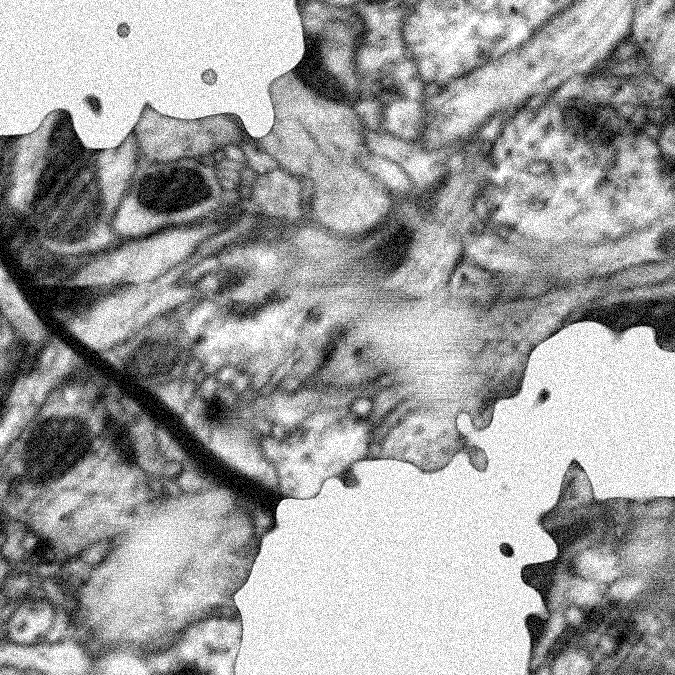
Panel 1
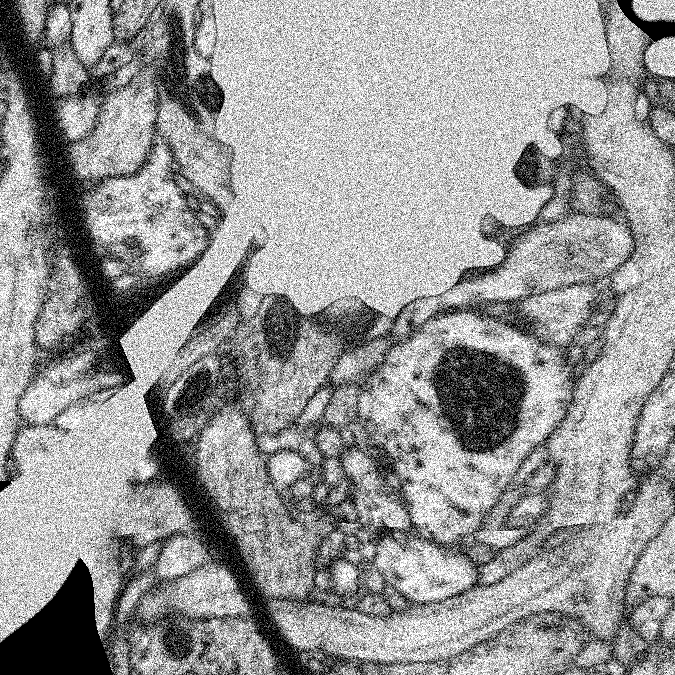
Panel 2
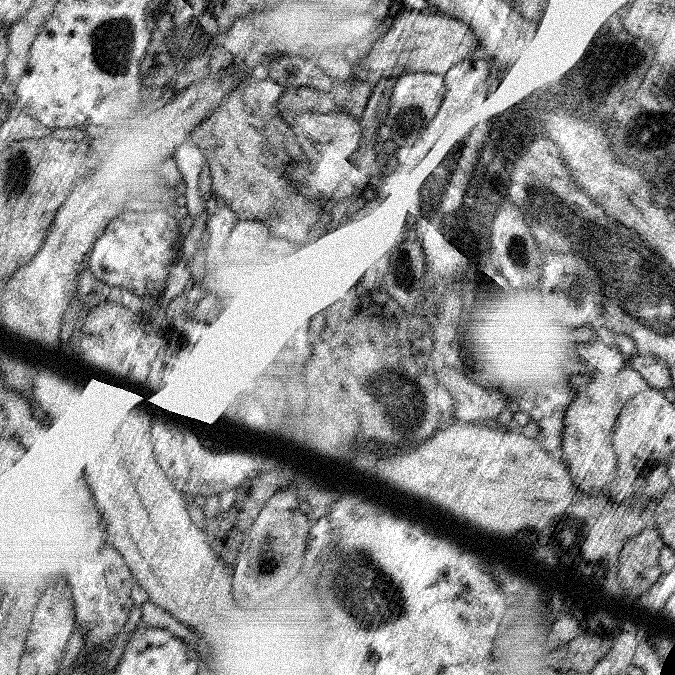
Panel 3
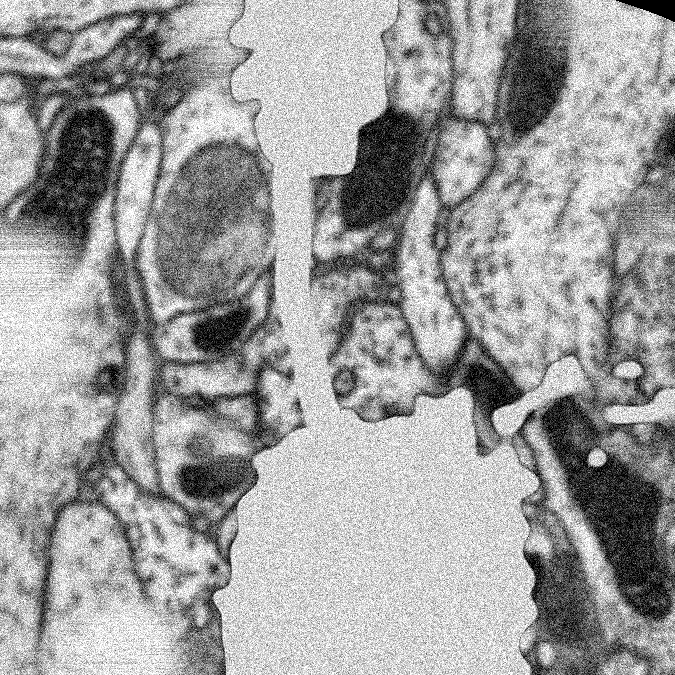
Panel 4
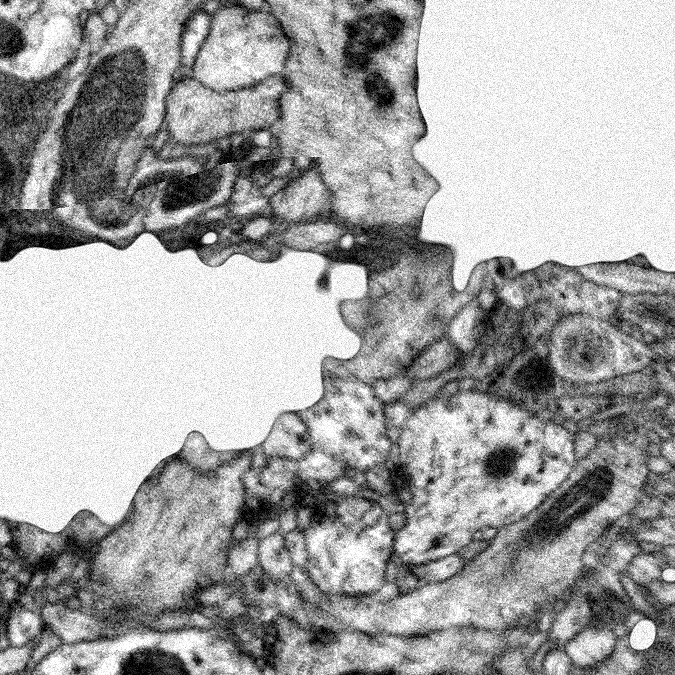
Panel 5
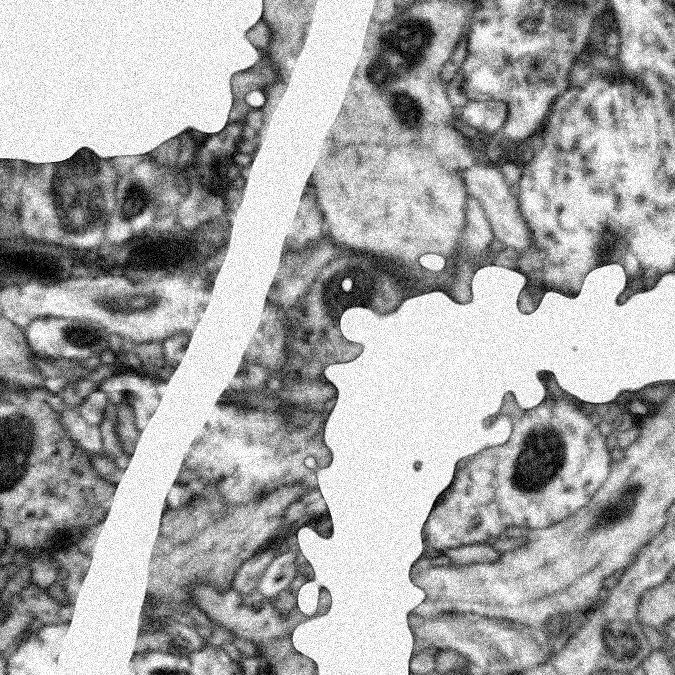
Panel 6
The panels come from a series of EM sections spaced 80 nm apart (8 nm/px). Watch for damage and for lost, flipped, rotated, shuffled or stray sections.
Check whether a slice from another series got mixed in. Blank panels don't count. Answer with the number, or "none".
4

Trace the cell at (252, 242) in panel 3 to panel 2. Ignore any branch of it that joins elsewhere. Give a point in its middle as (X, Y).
(281, 468)

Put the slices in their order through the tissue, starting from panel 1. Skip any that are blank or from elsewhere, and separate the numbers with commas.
1, 5, 6, 3, 2

